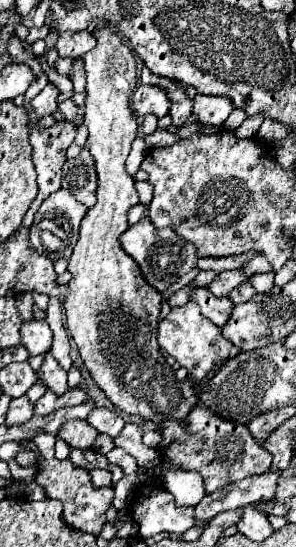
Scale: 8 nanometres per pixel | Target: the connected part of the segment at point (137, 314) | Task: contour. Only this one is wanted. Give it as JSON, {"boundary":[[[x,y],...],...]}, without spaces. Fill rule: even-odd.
{"boundary":[[[101,27],[95,33],[97,45],[95,49],[83,55],[87,69],[87,99],[85,99],[85,125],[89,129],[87,149],[91,151],[97,165],[97,203],[85,213],[81,221],[79,241],[69,257],[69,273],[73,275],[69,281],[69,295],[65,297],[63,311],[67,327],[79,347],[79,355],[89,369],[97,387],[107,395],[107,399],[129,415],[139,415],[151,423],[163,421],[187,421],[187,415],[199,403],[197,389],[193,381],[177,381],[173,369],[159,355],[157,343],[157,317],[161,311],[161,293],[155,291],[141,275],[137,263],[121,249],[119,237],[129,227],[127,213],[133,205],[139,203],[139,195],[133,189],[133,177],[125,171],[125,159],[131,151],[131,143],[137,137],[137,117],[131,113],[129,97],[137,87],[137,63],[133,53],[123,45],[123,39],[109,27]]]}

